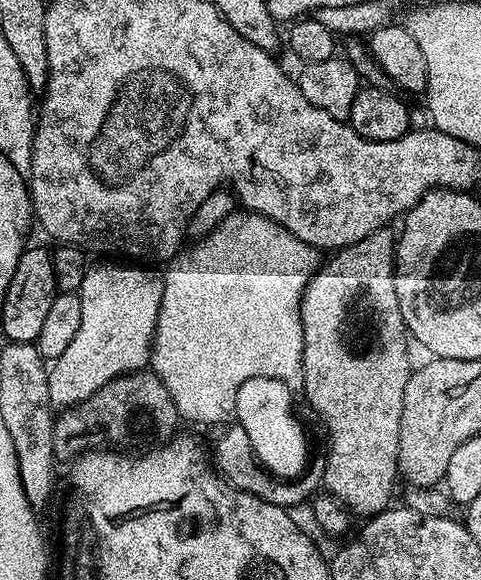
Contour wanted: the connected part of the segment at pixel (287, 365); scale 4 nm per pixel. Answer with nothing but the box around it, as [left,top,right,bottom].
[150,210,322,426]

